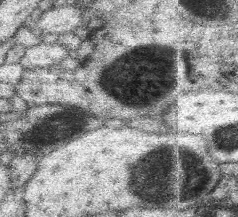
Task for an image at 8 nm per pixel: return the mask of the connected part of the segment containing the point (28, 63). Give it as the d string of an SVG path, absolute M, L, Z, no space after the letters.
M46 32L40 34L41 41L36 45L24 48L20 57L20 66L25 71L51 66L57 67L59 62L71 53L64 46L56 43L56 39L60 34L46 34Z

